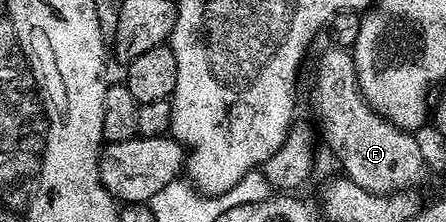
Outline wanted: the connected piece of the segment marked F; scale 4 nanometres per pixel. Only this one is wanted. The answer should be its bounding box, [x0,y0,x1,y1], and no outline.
[317,45,425,194]

